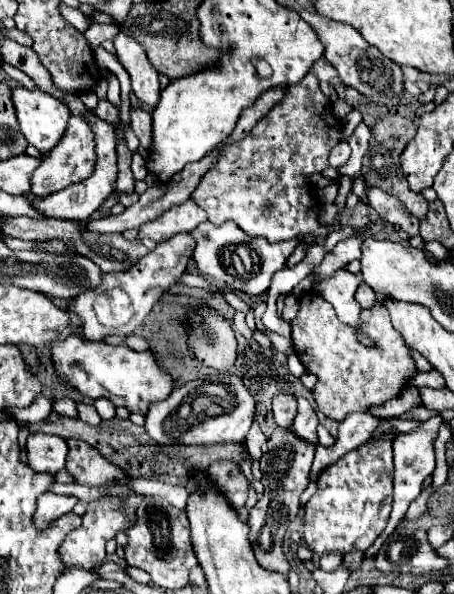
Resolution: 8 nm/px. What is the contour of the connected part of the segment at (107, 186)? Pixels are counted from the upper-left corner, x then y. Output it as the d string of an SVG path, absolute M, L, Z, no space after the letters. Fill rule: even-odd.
M90 118L94 134L96 134L96 168L92 172L90 178L86 178L86 182L78 182L74 186L68 186L62 192L54 192L50 196L46 196L44 200L34 202L32 206L38 208L42 214L50 216L50 218L66 218L66 220L88 220L106 200L106 194L110 194L114 190L114 178L118 174L116 170L116 138L114 138L114 128L108 122L102 120L94 120Z

